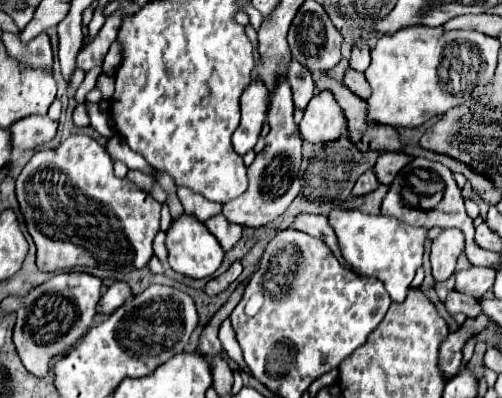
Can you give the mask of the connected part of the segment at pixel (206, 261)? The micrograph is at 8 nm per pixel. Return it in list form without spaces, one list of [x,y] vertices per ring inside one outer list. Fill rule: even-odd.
[[[183,214],[177,222],[171,224],[167,232],[167,250],[169,250],[169,266],[177,274],[183,274],[193,280],[211,276],[221,266],[223,256],[225,256],[223,248],[215,242],[215,236],[205,228],[205,224],[201,224],[199,220],[187,214]]]

